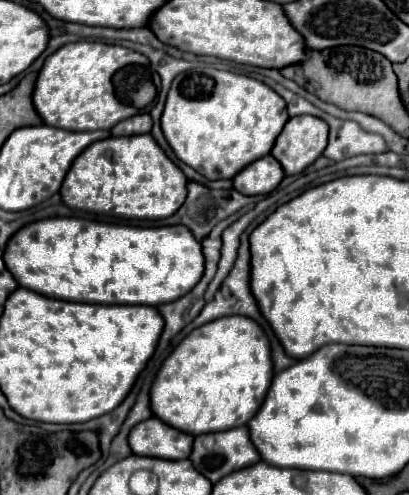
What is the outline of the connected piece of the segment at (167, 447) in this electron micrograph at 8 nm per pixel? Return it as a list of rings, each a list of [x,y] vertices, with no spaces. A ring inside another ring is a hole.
[[[159,418],[143,420],[129,432],[129,448],[133,454],[139,456],[183,460],[189,456],[191,444],[191,434],[179,432]]]

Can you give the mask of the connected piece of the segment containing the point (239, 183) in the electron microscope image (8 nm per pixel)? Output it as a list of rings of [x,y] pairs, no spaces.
[[[267,154],[259,160],[255,160],[253,164],[249,164],[247,168],[243,168],[233,178],[233,186],[235,186],[235,190],[239,190],[247,196],[269,194],[271,190],[275,190],[279,186],[283,176],[285,176],[283,166],[271,154]]]

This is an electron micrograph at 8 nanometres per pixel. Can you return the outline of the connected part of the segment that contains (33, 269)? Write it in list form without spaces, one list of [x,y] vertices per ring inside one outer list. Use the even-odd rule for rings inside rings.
[[[45,218],[19,228],[5,246],[7,270],[21,288],[71,302],[159,306],[185,296],[203,276],[201,244],[183,226],[143,226],[93,218]]]

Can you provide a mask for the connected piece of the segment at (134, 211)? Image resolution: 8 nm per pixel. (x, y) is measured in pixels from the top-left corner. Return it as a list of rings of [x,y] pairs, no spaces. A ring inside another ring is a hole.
[[[151,134],[105,138],[83,150],[67,172],[61,196],[71,208],[111,218],[163,220],[181,208],[187,196],[187,178],[167,158]]]

